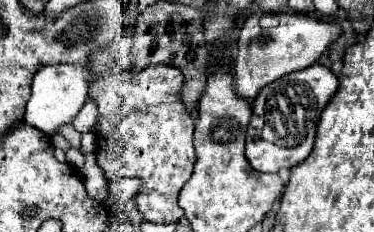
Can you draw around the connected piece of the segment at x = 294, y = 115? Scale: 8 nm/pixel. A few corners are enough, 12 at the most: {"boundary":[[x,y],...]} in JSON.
{"boundary":[[323,65],[267,85],[245,155],[277,173],[313,151],[337,89]]}

